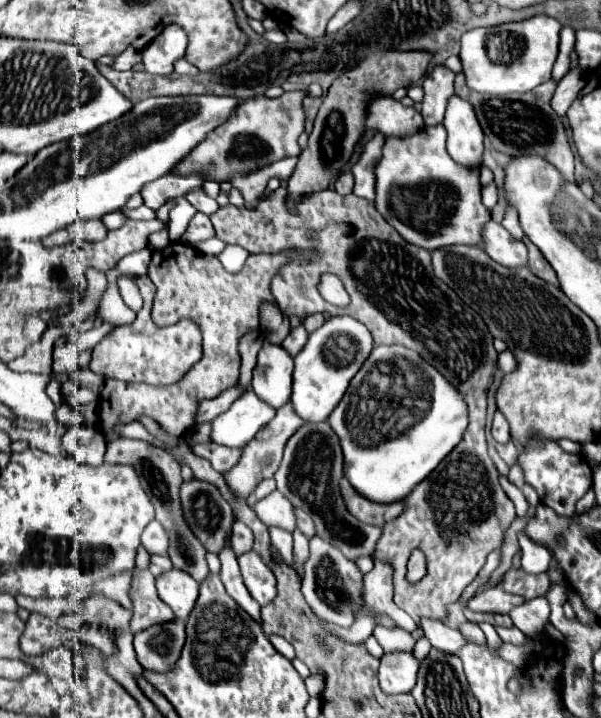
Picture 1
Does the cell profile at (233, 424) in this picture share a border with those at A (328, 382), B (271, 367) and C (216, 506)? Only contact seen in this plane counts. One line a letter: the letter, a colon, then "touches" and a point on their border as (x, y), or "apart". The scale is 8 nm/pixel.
A: apart
B: touches (262, 399)
C: apart

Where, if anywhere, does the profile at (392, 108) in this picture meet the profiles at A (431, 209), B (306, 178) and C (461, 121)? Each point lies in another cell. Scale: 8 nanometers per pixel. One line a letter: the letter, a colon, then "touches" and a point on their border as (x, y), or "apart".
A: touches (406, 135)
B: touches (366, 106)
C: apart

